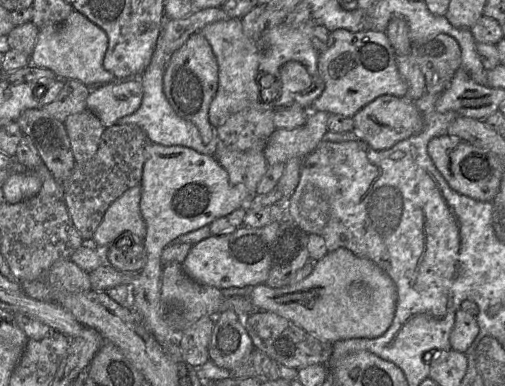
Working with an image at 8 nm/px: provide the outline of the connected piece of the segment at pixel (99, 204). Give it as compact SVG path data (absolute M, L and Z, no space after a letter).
M137 125L107 127L96 153L84 163L75 163L70 176L61 184L63 201L72 223L84 240L92 238L108 207L126 190L140 184L145 146L149 141L144 130Z

